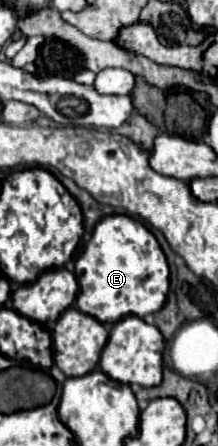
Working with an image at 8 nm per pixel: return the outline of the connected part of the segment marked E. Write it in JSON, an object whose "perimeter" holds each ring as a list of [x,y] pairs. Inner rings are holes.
{"perimeter":[[[110,215],[98,221],[92,239],[76,259],[80,293],[76,307],[104,325],[114,325],[128,315],[158,313],[170,291],[170,267],[156,237],[128,215]]]}

